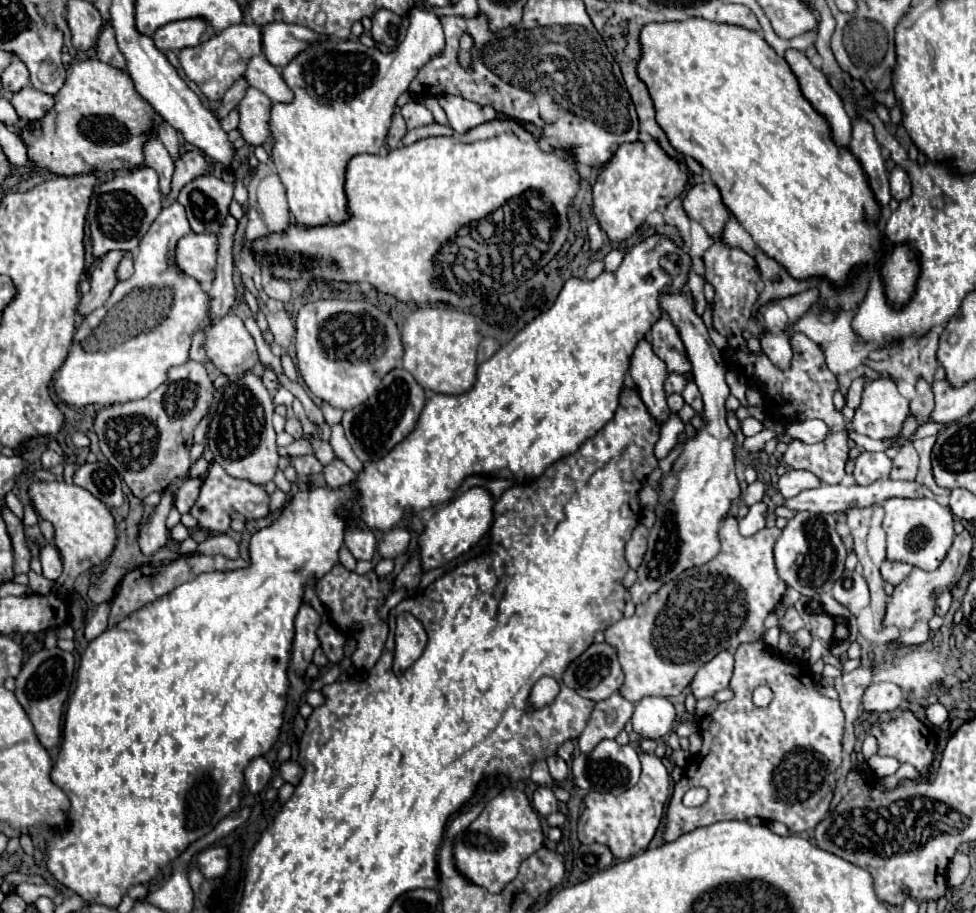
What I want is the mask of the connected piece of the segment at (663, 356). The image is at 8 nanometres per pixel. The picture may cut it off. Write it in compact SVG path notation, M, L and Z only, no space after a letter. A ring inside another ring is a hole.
M662 316L652 330L646 335L654 354L666 364L668 372L678 372L690 376L690 360L686 356L684 342L680 338L678 328L672 324L668 316Z

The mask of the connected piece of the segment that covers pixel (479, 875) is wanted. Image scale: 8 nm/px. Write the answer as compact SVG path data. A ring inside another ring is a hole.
M508 788L485 806L484 812L470 824L470 832L464 830L454 838L452 858L456 862L456 870L470 884L482 886L488 892L498 894L508 882L516 878L520 864L536 850L540 850L542 842L542 822L532 808L528 796L516 788Z

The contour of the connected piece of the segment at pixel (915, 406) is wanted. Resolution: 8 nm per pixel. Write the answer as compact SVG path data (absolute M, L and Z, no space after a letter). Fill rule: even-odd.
M920 378L916 384L916 396L910 400L910 412L920 414L920 418L932 412L932 390L924 378Z

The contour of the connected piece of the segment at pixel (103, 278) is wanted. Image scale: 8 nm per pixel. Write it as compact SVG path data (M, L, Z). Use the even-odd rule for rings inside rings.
M108 252L94 268L92 276L90 276L90 292L88 294L82 294L80 296L80 302L78 302L78 308L76 312L86 318L92 310L104 306L104 302L108 300L112 288L116 286L118 278L116 278L116 266L118 262L124 258L126 254L120 254L120 252Z

